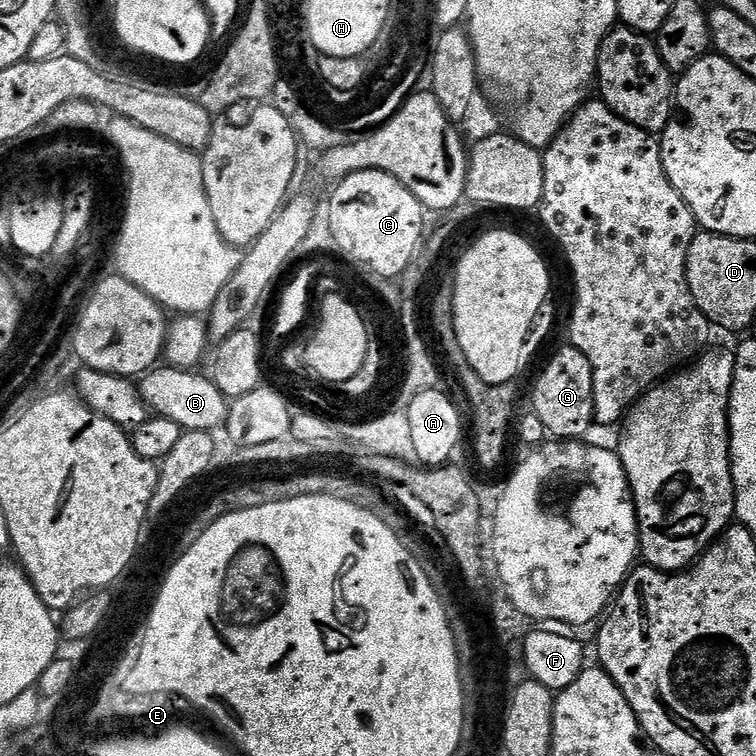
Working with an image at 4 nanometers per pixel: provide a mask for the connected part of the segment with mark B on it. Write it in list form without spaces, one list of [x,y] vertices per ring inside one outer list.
[[[157,366],[139,377],[138,387],[140,396],[156,416],[165,416],[178,422],[178,426],[185,432],[214,432],[227,423],[230,405],[227,397],[222,395],[209,377],[202,377],[198,372],[187,368]]]

